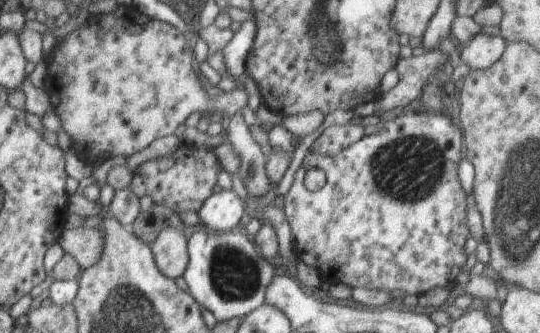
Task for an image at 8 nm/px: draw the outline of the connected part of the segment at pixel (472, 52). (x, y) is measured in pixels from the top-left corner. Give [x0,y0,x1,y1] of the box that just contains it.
[461,33,507,70]

